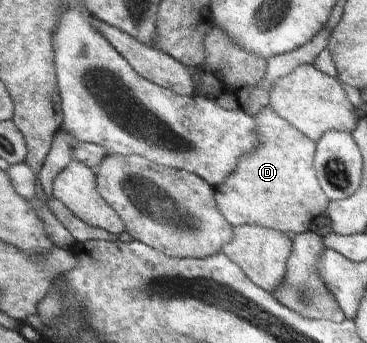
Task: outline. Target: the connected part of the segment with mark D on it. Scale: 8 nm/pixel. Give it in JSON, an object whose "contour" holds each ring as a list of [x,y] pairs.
{"contour":[[[270,104],[262,107],[254,117],[256,134],[260,137],[260,143],[251,152],[241,155],[233,172],[215,188],[215,192],[217,192],[215,194],[216,207],[233,227],[252,224],[267,226],[269,229],[281,230],[281,232],[289,230],[293,230],[297,234],[307,232],[310,230],[312,220],[317,215],[325,213],[330,203],[315,178],[316,143],[281,118],[270,107]]]}

